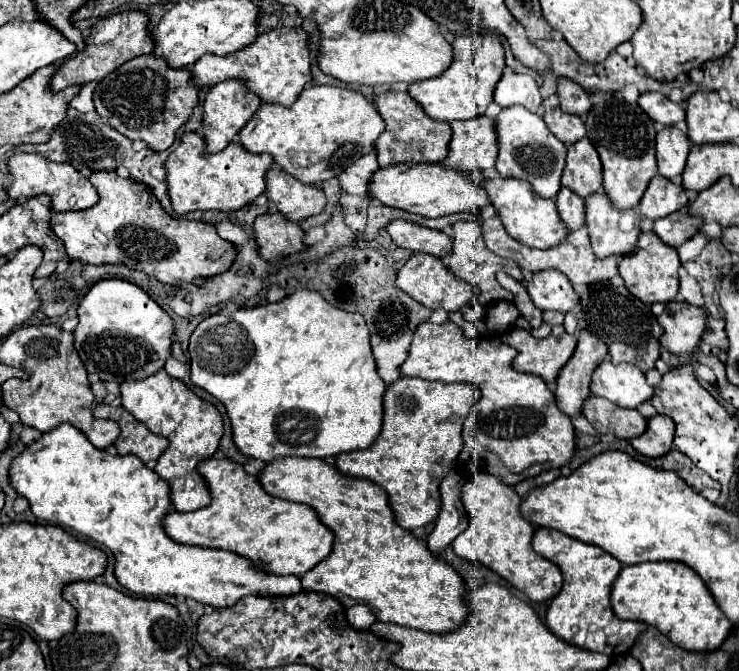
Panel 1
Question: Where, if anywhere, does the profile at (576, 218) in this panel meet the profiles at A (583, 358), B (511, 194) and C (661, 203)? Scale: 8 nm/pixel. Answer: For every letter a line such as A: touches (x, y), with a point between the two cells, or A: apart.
A: apart
B: touches (560, 217)
C: apart

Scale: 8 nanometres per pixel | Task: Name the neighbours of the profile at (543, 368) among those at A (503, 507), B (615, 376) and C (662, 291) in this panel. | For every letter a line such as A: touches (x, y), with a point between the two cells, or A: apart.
A: apart
B: apart
C: apart

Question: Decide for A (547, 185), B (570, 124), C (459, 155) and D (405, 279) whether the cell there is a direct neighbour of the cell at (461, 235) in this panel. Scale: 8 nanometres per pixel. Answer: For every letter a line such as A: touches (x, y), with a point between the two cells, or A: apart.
A: apart
B: apart
C: apart
D: touches (461, 280)

